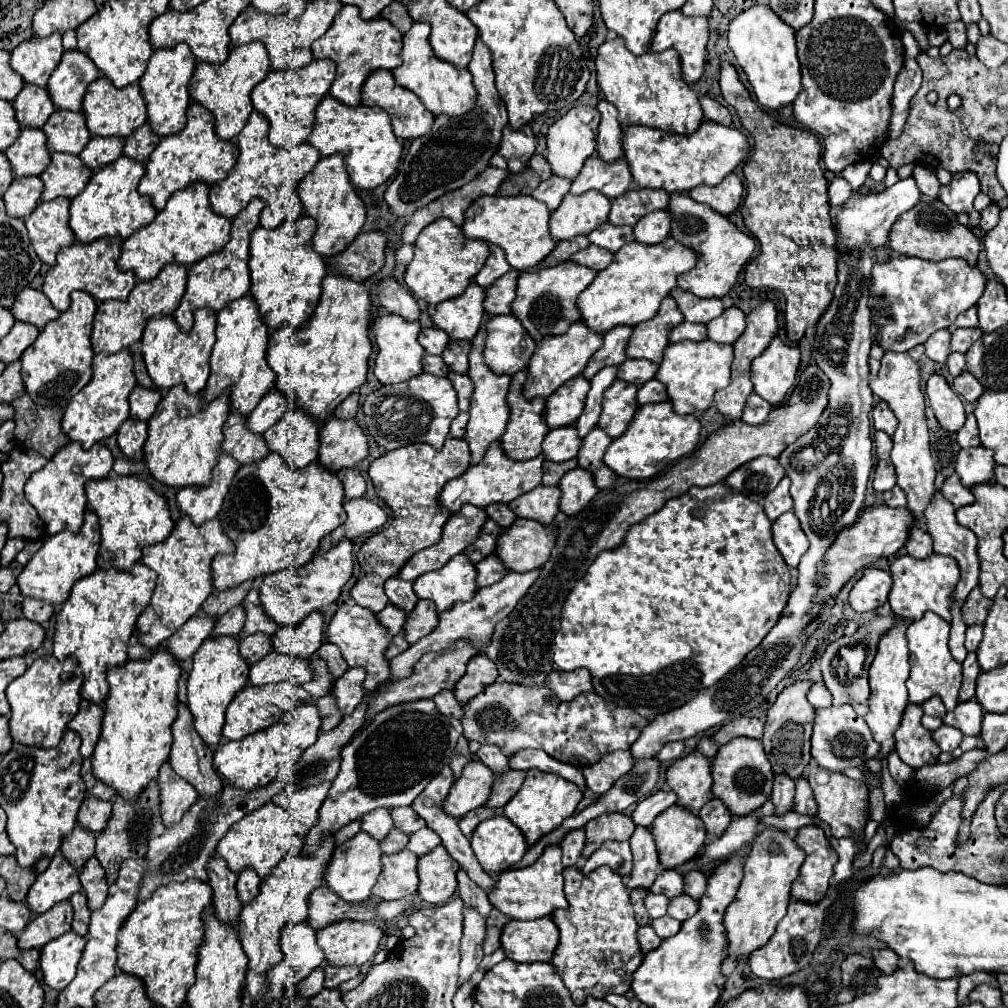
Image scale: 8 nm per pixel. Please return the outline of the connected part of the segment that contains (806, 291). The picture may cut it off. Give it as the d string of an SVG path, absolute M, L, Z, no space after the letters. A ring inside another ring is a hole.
M727 61L721 63L721 77L719 77L719 87L721 87L721 95L723 99L737 111L739 115L739 121L743 123L743 127L751 133L753 137L753 149L751 149L751 155L749 159L745 161L743 165L743 175L747 179L747 195L745 195L745 201L743 201L743 207L741 207L741 215L743 215L743 221L745 221L745 227L749 229L749 233L759 241L759 255L747 265L745 269L745 283L749 287L769 287L769 289L777 289L785 295L785 301L787 301L787 309L785 309L785 327L787 327L787 337L791 341L799 341L803 335L805 335L805 329L807 327L813 327L817 325L819 317L823 315L823 311L829 307L831 299L833 299L833 289L835 289L835 283L837 283L837 259L839 259L839 253L835 249L837 245L837 233L835 233L835 227L831 223L831 217L829 217L829 197L827 197L827 181L823 177L823 171L819 167L819 157L821 157L821 141L817 139L815 133L811 133L809 129L797 129L797 127L789 127L789 125L783 125L781 121L777 121L775 117L771 117L769 113L765 113L751 97L749 97L749 91L745 89L745 85L739 81L739 75L735 71L735 67Z

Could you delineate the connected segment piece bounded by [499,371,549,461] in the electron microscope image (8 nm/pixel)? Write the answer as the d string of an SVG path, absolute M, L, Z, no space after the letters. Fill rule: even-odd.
M519 371L511 377L511 385L509 385L509 393L507 393L507 405L511 409L511 415L509 415L507 429L505 429L503 437L499 439L505 455L513 461L527 461L527 459L541 455L541 443L549 431L549 427L545 423L545 399L535 397L533 401L527 401L521 395L521 387L523 387L525 379L527 379L525 371Z

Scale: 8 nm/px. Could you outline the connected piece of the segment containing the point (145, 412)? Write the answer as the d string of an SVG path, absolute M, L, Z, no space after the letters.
M135 387L129 395L129 407L131 407L131 419L143 419L149 421L155 413L157 405L161 401L159 391L147 389L147 387Z

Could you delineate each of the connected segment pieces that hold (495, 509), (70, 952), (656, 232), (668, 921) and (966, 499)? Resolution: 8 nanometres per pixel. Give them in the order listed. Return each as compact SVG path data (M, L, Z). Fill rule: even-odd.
M497 503L497 505L489 505L487 509L487 517L489 519L493 519L499 527L509 527L513 521L515 521L515 515L513 515L513 511L505 505L505 503Z
M69 931L41 949L39 963L43 971L43 981L51 989L61 991L71 983L85 943L85 937L79 937L77 933Z
M653 211L649 215L645 215L643 219L639 219L639 223L633 227L633 235L635 241L645 243L645 245L657 245L667 237L669 231L669 211Z
M665 915L665 917L659 917L659 919L651 921L651 927L655 929L655 933L657 933L661 939L667 939L667 937L671 937L671 935L675 935L675 933L679 931L681 923L675 921L673 917Z
M953 473L951 477L945 479L945 483L943 483L943 487L941 487L941 493L943 493L943 497L947 497L947 499L951 501L951 505L953 505L955 509L965 507L965 505L969 505L969 503L975 501L973 493L959 483L959 475L957 475L957 473Z

